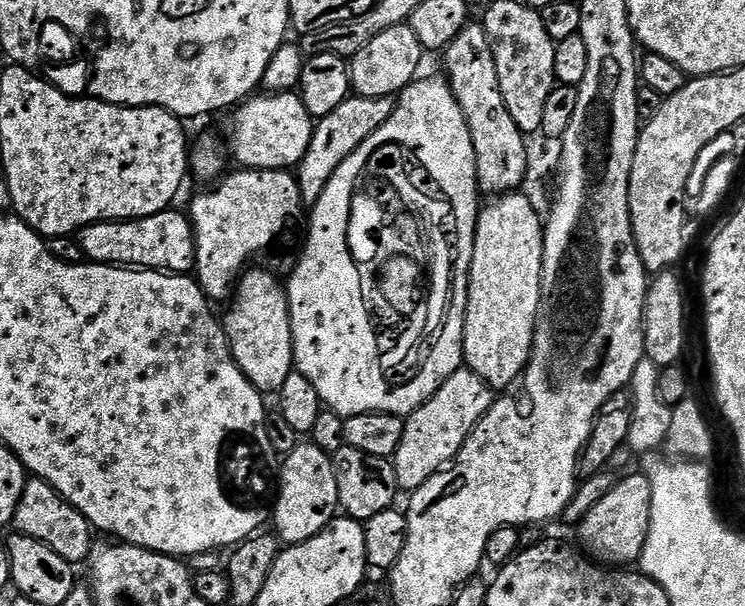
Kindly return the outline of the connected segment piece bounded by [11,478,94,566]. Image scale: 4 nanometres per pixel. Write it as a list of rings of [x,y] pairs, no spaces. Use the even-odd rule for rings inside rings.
[[[32,478],[25,483],[22,498],[18,502],[18,510],[14,510],[11,527],[17,536],[38,538],[38,542],[46,542],[46,546],[50,546],[54,554],[66,558],[66,562],[74,566],[80,566],[84,559],[87,561],[93,555],[92,523],[70,501],[62,498],[62,494],[54,490],[54,486],[50,486],[44,480]]]

